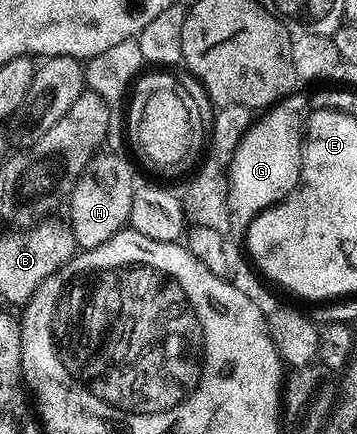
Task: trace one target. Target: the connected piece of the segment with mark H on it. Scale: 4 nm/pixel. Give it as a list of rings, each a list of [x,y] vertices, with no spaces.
[[[106,153],[95,154],[76,180],[68,199],[70,205],[68,225],[74,233],[75,243],[82,250],[91,250],[104,244],[104,240],[116,236],[116,232],[127,229],[130,221],[136,175],[128,159],[121,158],[118,154]]]

